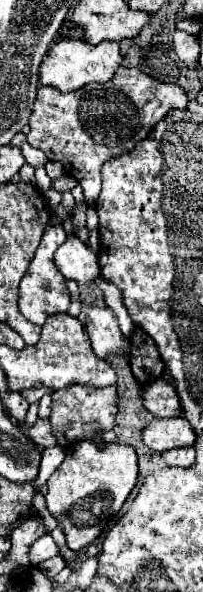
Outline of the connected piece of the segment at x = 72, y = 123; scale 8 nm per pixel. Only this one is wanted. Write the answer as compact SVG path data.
M121 67L103 87L93 83L73 93L39 87L27 143L41 149L49 161L59 161L69 177L79 179L85 201L93 205L101 191L101 165L119 153L131 151L169 111L185 109L185 105L187 95L181 87L159 83L139 69Z

